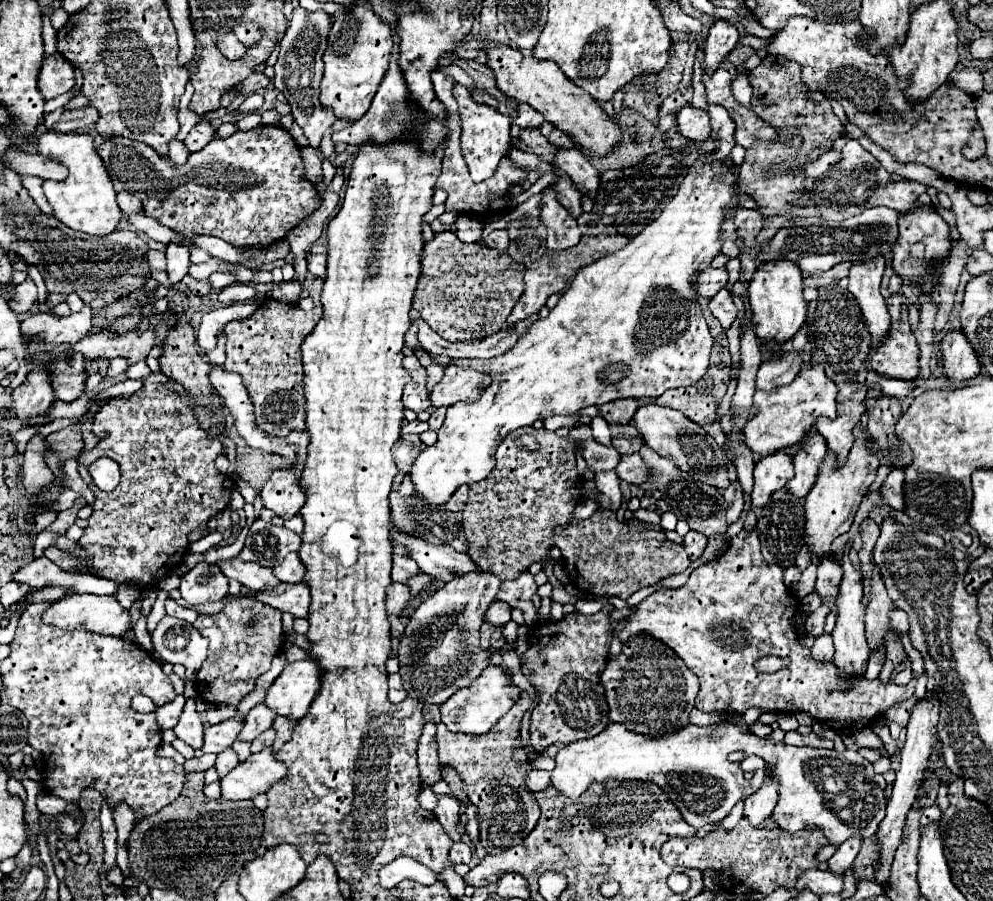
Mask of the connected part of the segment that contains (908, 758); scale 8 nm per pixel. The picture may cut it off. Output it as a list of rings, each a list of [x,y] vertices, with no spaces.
[[[925,695],[923,699],[919,699],[911,711],[911,719],[907,725],[907,741],[905,747],[901,749],[901,767],[897,771],[897,779],[893,783],[893,795],[887,801],[887,815],[879,825],[877,837],[881,843],[881,871],[877,873],[877,881],[879,883],[887,883],[887,875],[889,875],[889,865],[893,861],[895,849],[901,843],[901,829],[905,823],[905,811],[909,811],[909,807],[913,805],[913,799],[917,797],[917,791],[921,787],[923,781],[923,773],[927,767],[927,759],[931,755],[933,745],[937,743],[937,719],[939,719],[939,697],[937,695]]]

